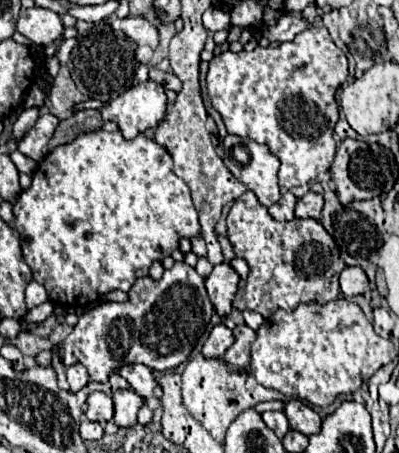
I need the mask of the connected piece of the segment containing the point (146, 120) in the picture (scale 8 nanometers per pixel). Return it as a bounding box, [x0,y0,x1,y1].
[100,80,164,140]

